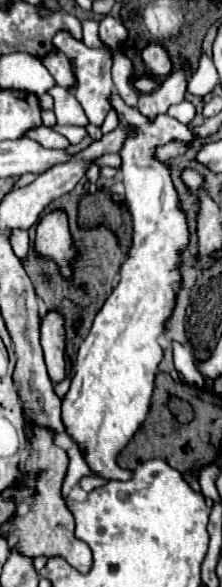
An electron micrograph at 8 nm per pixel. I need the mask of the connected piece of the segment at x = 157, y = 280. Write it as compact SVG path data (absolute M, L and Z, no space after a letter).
M111 95L111 103L117 109L119 123L137 131L137 137L127 139L119 153L123 159L125 199L133 219L133 241L121 263L119 285L95 315L89 335L85 335L79 345L75 375L61 411L67 433L85 449L85 459L93 473L105 479L127 481L133 479L133 471L121 469L115 457L149 411L153 379L163 359L159 335L165 333L183 287L181 255L189 245L187 213L181 209L177 189L171 181L171 167L157 159L155 151L169 141L191 145L193 133L187 125L169 115L159 115L159 119L147 123L147 119L133 107L127 107L119 95Z

